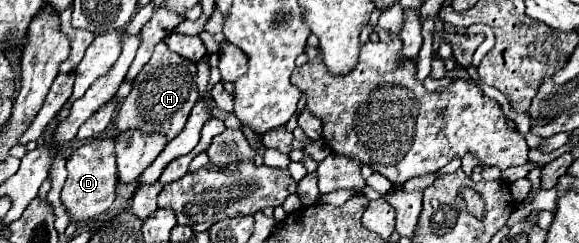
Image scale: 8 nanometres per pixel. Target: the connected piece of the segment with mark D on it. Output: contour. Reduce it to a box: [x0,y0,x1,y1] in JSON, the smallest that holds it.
[61,138,117,222]

